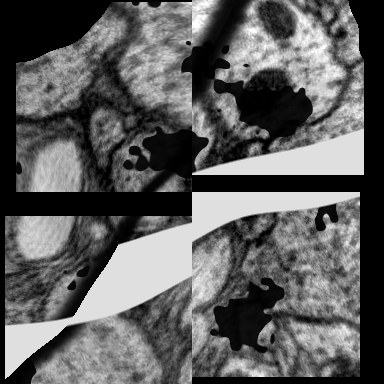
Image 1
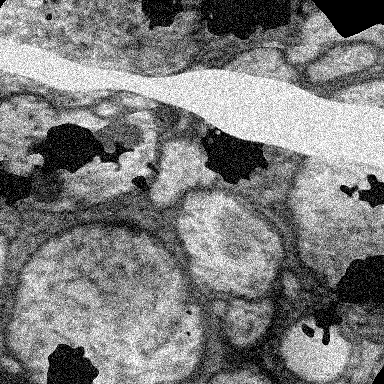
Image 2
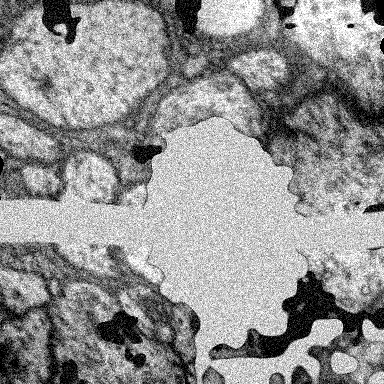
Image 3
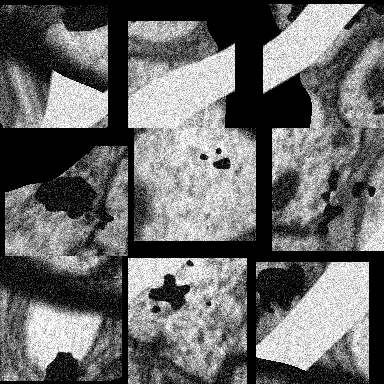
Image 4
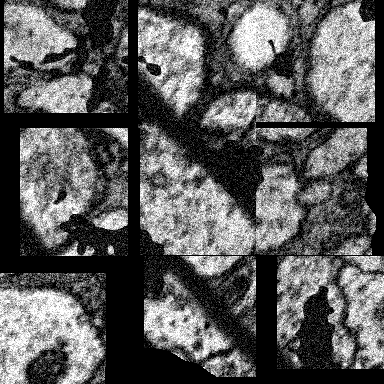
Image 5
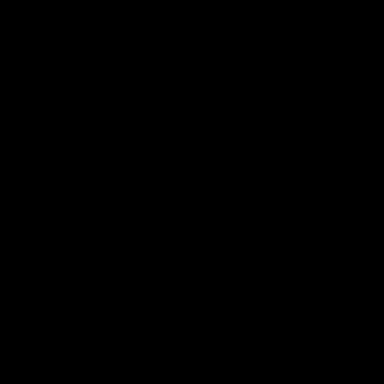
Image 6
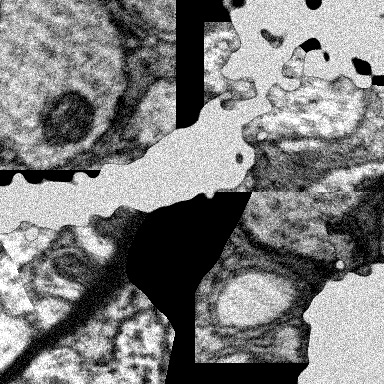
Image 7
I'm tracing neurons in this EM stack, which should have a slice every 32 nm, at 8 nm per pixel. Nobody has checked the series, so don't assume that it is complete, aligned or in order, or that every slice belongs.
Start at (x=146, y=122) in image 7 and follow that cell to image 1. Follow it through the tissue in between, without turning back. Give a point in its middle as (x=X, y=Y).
(x=199, y=276)

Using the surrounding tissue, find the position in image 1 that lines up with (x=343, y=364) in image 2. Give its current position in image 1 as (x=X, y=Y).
(x=18, y=245)

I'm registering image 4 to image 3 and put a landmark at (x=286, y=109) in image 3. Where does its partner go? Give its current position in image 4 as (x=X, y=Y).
(x=165, y=364)

